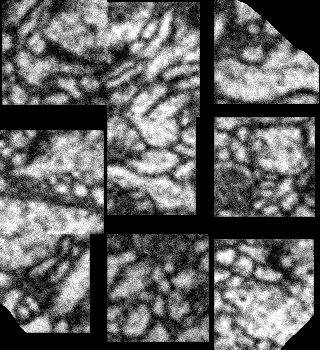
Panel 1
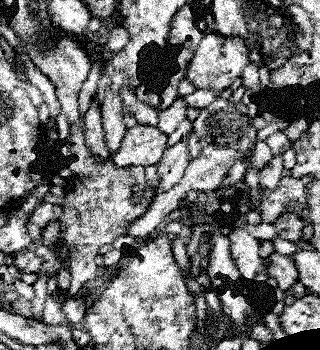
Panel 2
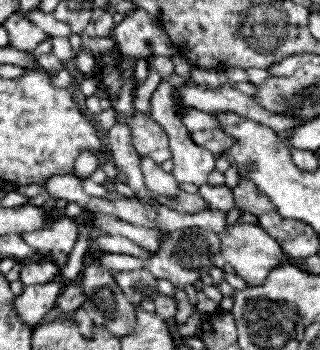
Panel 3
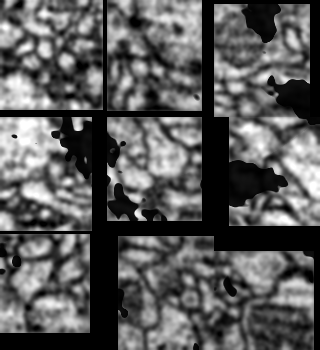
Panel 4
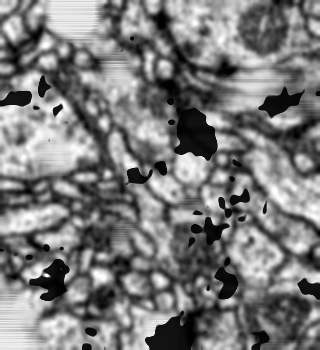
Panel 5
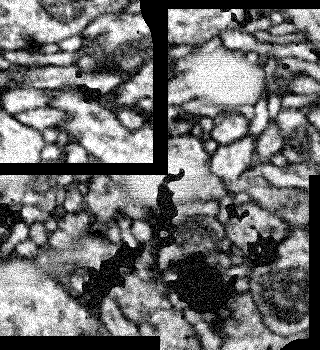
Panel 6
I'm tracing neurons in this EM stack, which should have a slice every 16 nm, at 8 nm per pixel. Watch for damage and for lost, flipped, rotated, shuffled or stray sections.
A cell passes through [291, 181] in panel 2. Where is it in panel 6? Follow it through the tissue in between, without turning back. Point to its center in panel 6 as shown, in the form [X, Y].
[303, 145]

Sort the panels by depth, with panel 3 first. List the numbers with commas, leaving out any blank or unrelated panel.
3, 4, 6, 5, 1, 2

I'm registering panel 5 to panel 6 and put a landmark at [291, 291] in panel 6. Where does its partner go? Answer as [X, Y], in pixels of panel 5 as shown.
[274, 319]

